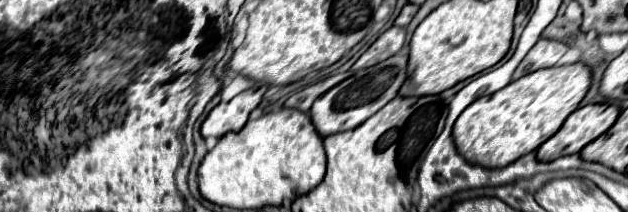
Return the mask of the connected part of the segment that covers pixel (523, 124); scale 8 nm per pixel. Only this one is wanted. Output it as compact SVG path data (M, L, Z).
M583 63L551 67L533 71L489 97L479 97L471 103L453 125L453 141L463 159L487 167L499 169L519 157L535 151L551 135L559 131L567 115L571 115L591 85L591 69Z

